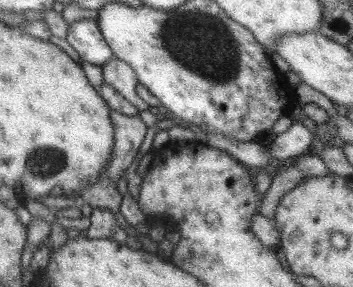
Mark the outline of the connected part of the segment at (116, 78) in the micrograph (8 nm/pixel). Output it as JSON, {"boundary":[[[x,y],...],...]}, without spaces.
{"boundary":[[[113,56],[101,66],[101,71],[104,83],[113,87],[123,99],[136,107],[139,112],[149,109],[147,103],[137,95],[136,85],[138,81],[130,65]]]}

